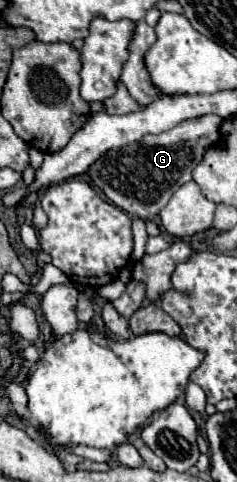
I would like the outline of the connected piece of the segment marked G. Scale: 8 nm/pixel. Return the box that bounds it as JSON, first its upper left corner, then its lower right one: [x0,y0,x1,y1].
[89,116,219,220]

